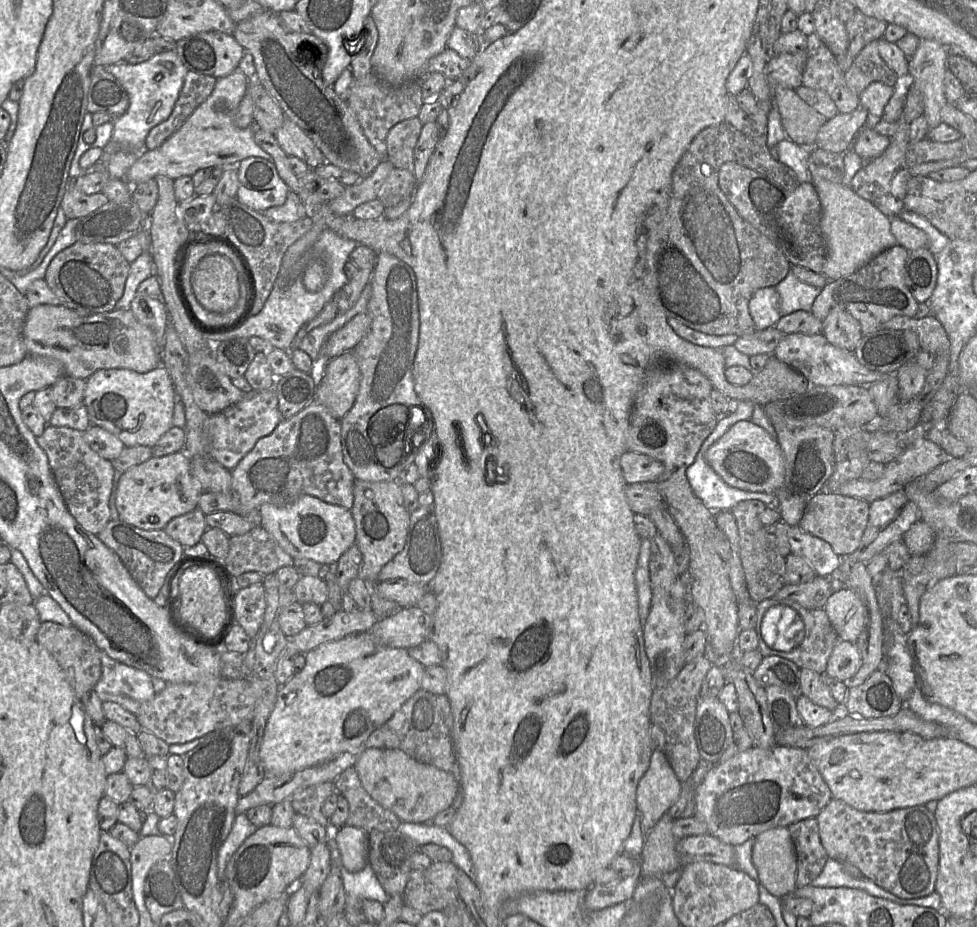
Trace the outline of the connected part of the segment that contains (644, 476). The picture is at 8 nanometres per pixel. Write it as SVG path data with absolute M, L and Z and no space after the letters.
M632 451L621 455L620 466L627 484L657 482L664 472L664 465L660 461Z

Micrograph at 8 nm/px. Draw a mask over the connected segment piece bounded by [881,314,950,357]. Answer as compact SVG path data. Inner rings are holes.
M930 314L921 319L894 316L885 322L881 329L914 331L919 338L920 351L927 351L935 357L941 353L948 353L950 348L950 342L943 326Z

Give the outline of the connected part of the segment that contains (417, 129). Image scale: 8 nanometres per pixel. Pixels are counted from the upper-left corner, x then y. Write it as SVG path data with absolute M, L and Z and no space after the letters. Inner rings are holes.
M416 116L398 122L386 137L387 157L394 167L407 169L414 174L414 148L422 130Z

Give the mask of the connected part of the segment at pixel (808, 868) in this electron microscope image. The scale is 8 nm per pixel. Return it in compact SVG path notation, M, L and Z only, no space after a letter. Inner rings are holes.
M807 818L789 825L797 855L796 888L808 886L823 870L828 854L823 847L816 818Z

